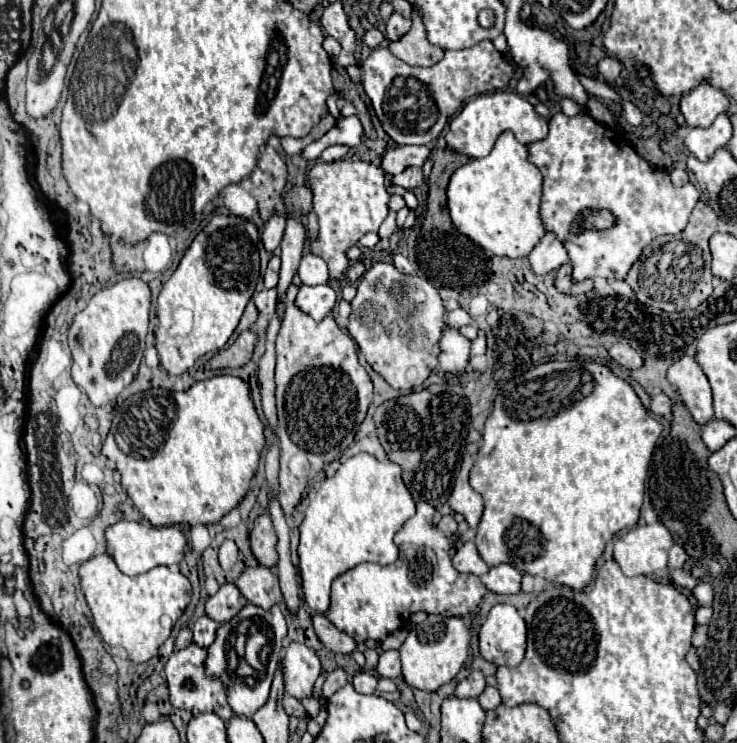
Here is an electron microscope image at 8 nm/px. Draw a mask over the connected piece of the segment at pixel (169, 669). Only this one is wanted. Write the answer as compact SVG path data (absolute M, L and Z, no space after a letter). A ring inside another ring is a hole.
M190 644L188 648L170 654L170 658L164 666L168 688L170 688L170 702L176 708L182 708L182 710L190 710L190 712L196 712L196 714L198 712L214 712L222 720L230 720L234 716L234 712L226 702L224 686L218 678L206 678L204 658L206 658L206 650L196 646L196 644Z

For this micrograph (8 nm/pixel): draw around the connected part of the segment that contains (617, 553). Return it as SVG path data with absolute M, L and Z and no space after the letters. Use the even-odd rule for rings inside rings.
M662 522L636 526L614 542L614 560L630 578L652 576L666 568L672 544L670 530Z

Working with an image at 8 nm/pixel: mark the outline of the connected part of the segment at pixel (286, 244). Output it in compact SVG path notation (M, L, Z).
M288 218L288 224L286 224L286 232L284 232L284 238L282 238L282 266L280 266L280 282L276 286L278 290L278 302L284 298L288 286L292 284L292 278L298 270L298 264L300 264L300 258L302 258L302 252L304 252L304 242L306 242L306 228L296 222L294 218Z

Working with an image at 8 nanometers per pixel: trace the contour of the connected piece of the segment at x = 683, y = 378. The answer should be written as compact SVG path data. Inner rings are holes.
M682 356L668 368L668 382L676 386L684 406L692 414L694 422L704 426L714 418L712 408L712 390L708 378L692 356Z

